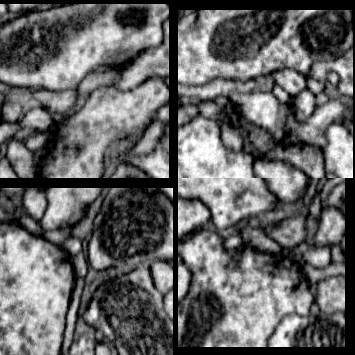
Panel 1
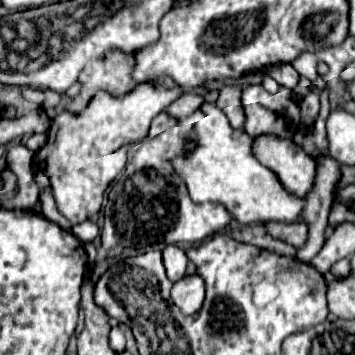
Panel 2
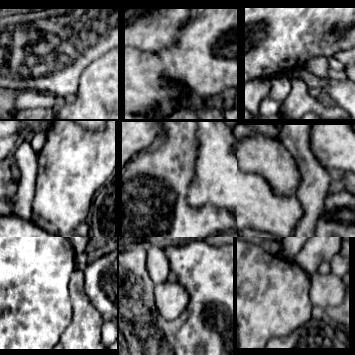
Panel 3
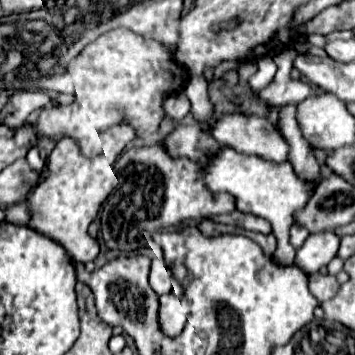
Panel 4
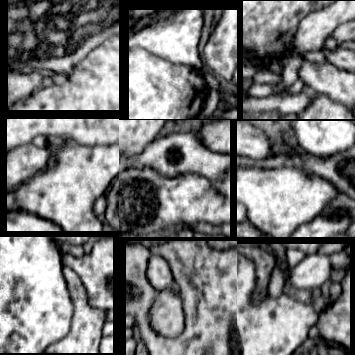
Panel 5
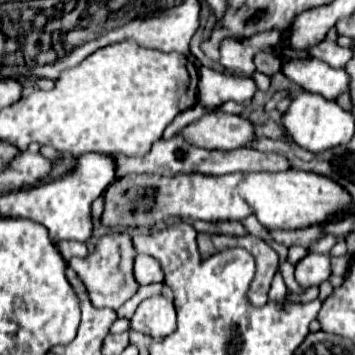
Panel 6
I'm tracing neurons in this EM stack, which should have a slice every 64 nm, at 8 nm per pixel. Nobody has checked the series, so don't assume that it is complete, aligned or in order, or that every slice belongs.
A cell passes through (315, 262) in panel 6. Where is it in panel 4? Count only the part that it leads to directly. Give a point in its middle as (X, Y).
(319, 249)

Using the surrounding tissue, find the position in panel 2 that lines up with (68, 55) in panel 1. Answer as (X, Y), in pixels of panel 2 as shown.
(69, 55)

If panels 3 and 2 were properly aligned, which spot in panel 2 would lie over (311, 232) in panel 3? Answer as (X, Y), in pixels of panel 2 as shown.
(319, 222)

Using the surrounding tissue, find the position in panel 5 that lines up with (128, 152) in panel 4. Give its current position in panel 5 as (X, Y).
(125, 162)

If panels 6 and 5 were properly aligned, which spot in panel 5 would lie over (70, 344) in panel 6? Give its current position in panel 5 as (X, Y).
(64, 341)

